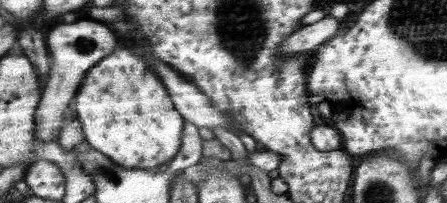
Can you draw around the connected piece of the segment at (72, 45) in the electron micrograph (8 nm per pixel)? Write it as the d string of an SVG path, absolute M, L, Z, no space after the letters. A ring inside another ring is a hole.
M93 18L73 24L61 24L51 32L46 32L45 36L52 61L51 70L45 80L45 93L37 108L37 136L42 143L57 140L66 121L65 112L79 91L79 84L85 79L87 70L101 62L105 56L109 56L117 46L113 32L107 26L93 22Z

